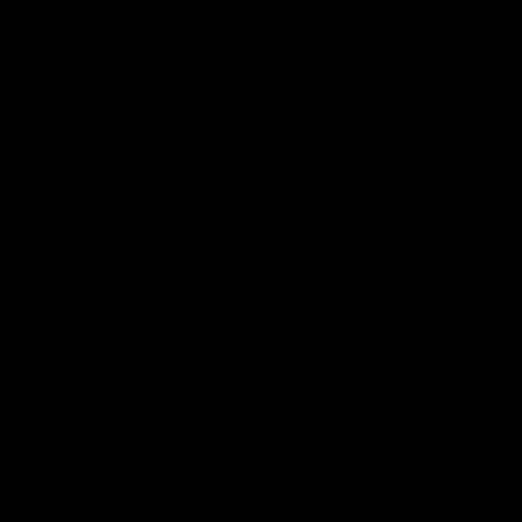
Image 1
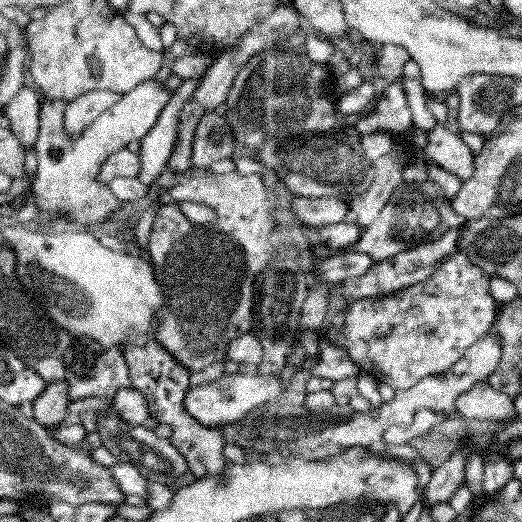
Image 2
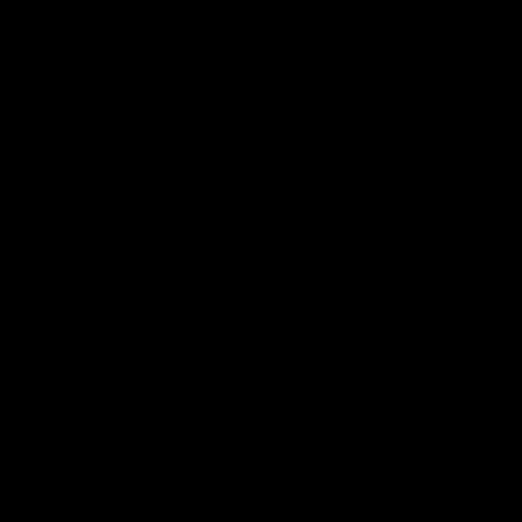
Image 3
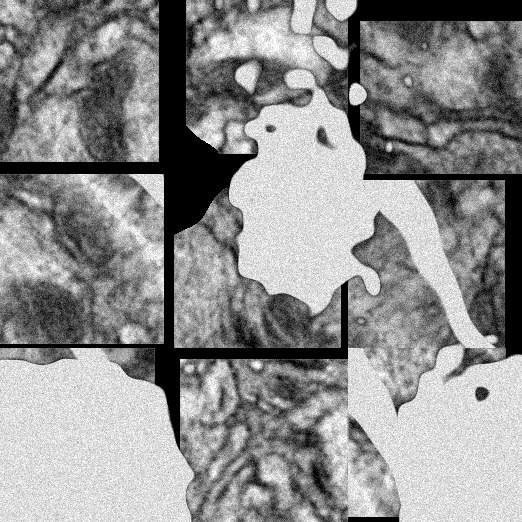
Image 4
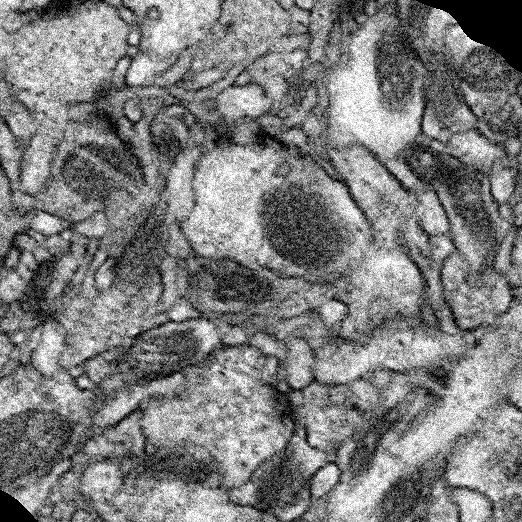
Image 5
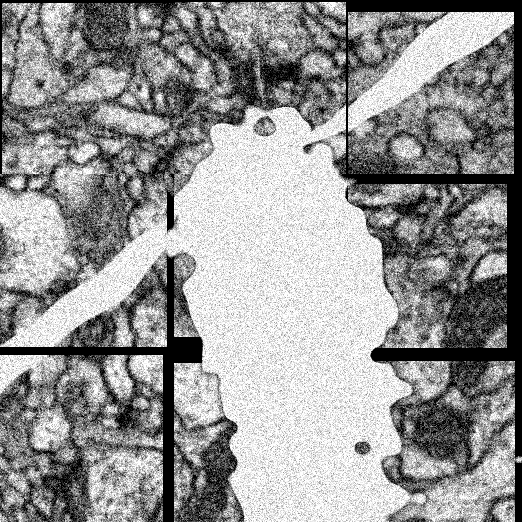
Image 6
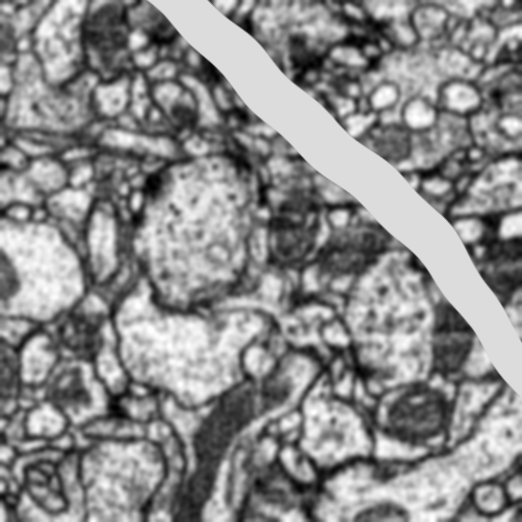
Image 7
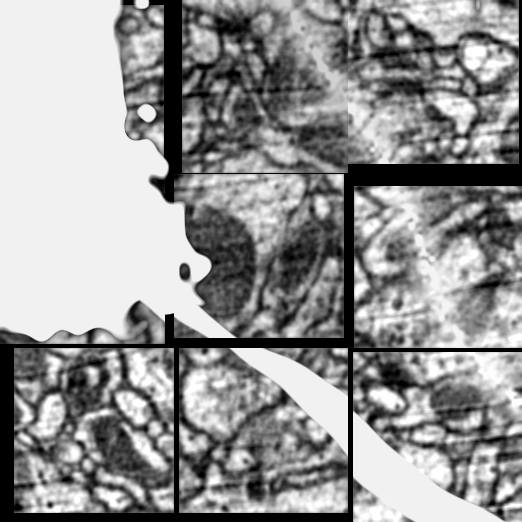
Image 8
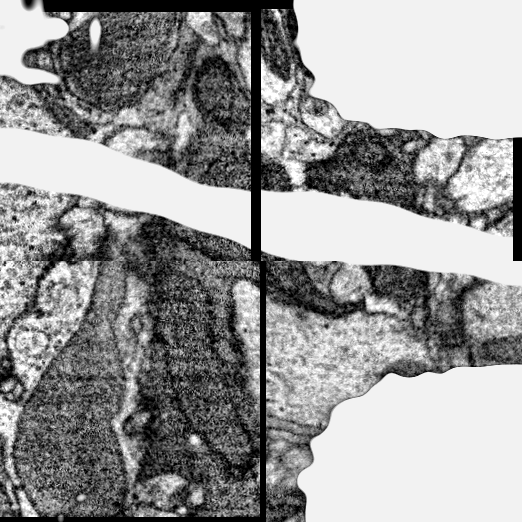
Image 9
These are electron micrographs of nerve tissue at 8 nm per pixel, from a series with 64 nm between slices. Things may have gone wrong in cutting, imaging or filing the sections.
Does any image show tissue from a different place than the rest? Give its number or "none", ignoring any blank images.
9

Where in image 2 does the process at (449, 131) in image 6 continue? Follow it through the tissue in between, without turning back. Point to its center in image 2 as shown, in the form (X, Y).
(449, 150)

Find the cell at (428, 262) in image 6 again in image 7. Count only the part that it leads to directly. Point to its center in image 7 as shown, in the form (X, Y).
(466, 231)

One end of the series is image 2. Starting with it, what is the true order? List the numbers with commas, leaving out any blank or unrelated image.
2, 8, 5, 4, 7, 6

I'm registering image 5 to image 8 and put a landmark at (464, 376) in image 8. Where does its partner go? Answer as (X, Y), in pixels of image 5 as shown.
(254, 477)

